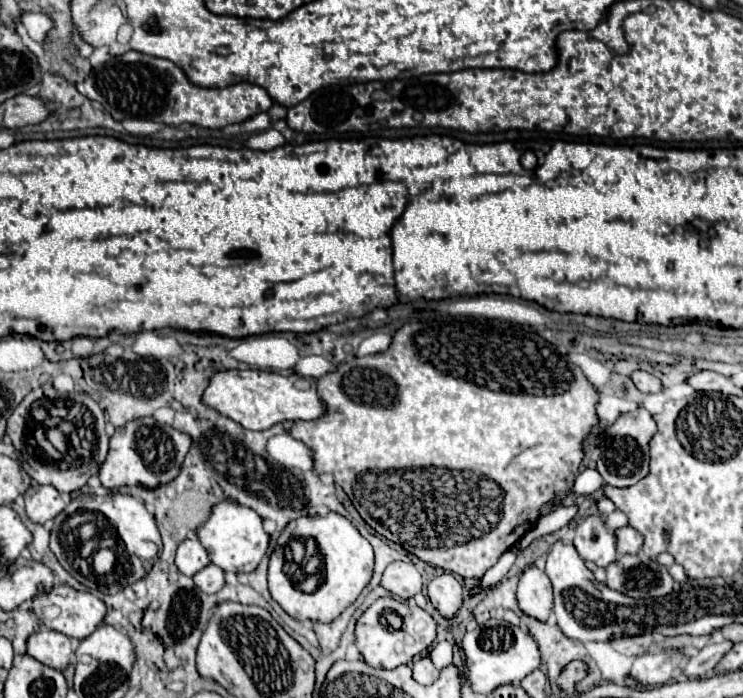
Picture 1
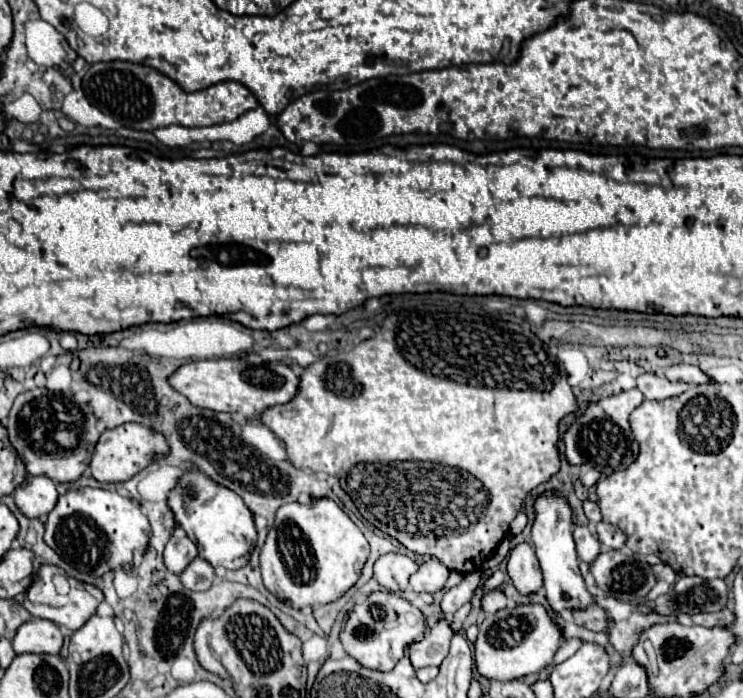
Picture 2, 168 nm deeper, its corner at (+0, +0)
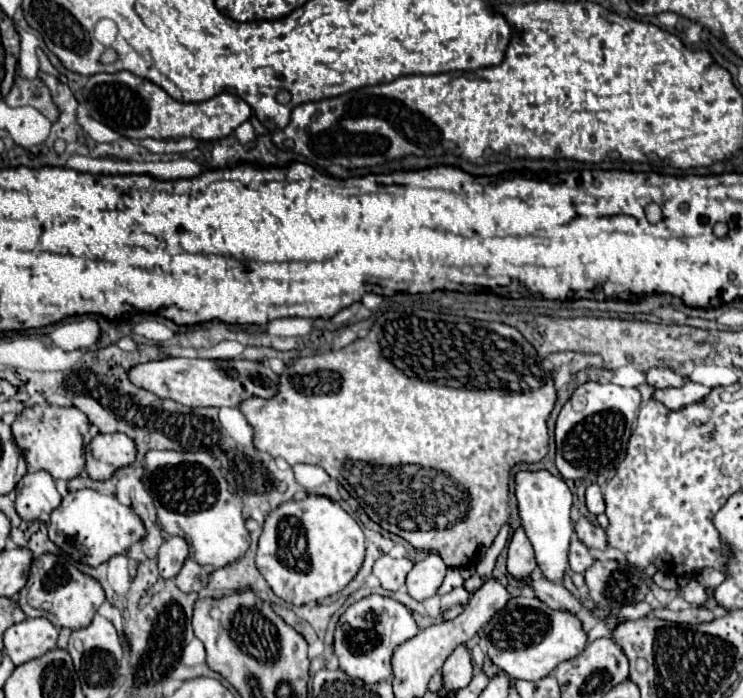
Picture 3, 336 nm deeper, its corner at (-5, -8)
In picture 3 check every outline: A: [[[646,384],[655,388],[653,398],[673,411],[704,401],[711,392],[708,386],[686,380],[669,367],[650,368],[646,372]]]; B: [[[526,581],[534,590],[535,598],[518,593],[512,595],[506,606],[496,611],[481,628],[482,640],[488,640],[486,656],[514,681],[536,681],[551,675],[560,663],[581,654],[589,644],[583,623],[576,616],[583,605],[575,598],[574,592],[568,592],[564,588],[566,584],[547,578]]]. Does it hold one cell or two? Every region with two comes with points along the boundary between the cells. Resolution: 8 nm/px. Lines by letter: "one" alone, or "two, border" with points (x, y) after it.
A: two, border (686, 380), (678, 386), (655, 389)
B: two, border (535, 598), (539, 598), (552, 608), (566, 609), (575, 615)

